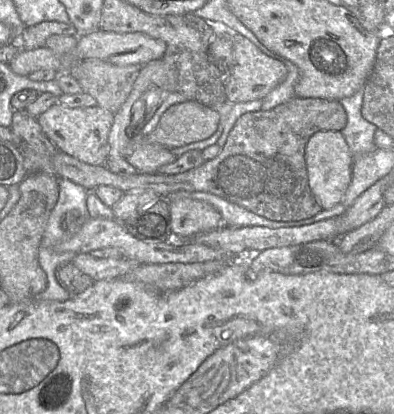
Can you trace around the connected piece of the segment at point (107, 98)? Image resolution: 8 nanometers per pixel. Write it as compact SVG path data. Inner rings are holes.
M85 59L77 62L68 73L78 81L83 93L91 95L98 106L115 114L129 97L140 69L138 65L116 66L99 59Z

